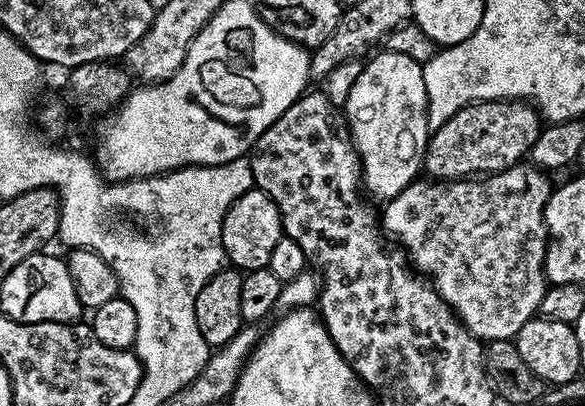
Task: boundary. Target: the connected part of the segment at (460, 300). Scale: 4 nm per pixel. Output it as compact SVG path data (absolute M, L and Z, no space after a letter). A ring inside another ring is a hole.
M518 165L484 177L414 181L384 204L384 234L402 243L408 262L428 278L441 300L476 339L516 340L519 329L540 312L547 290L545 206L554 189L548 177L540 167Z

